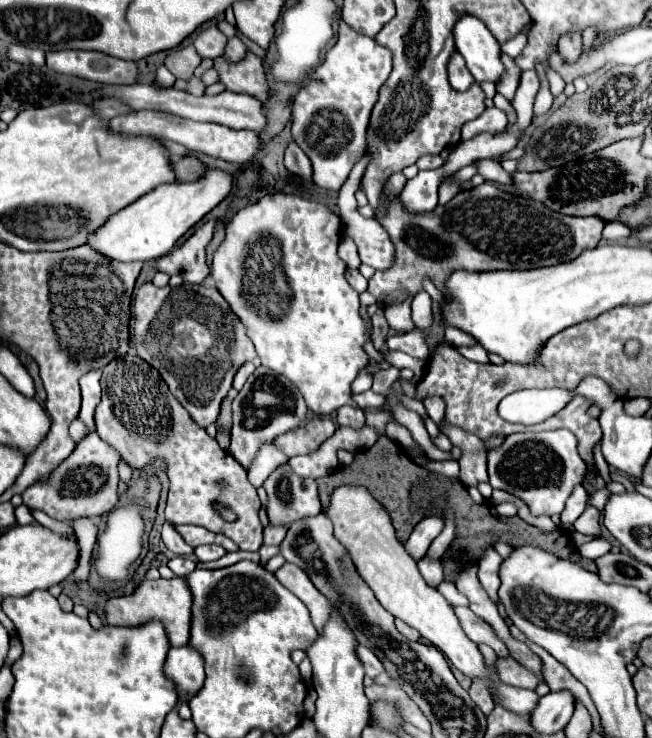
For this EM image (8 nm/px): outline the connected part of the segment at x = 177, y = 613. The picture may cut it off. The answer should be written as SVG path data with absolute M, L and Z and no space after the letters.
M186 578L142 580L132 594L110 598L106 602L106 620L112 626L140 626L152 618L162 618L172 646L188 644L192 624L192 592L186 584Z

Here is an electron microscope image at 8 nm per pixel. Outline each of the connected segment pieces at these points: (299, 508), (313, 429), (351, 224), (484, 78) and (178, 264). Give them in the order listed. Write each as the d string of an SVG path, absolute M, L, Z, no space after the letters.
M288 464L276 468L264 482L264 488L268 492L268 518L272 524L292 524L298 518L314 516L322 512L320 500L318 500L318 488L316 480L312 478L300 478L290 470Z
M312 418L298 428L282 434L276 438L278 448L286 456L300 456L314 452L324 440L328 440L336 430L336 424L328 418Z
M364 154L360 158L360 162L356 162L356 166L352 168L346 184L340 188L338 192L338 206L340 206L340 212L342 212L342 224L344 224L344 234L350 236L356 246L358 246L358 254L360 254L360 260L368 266L372 266L374 270L388 270L394 262L394 246L392 246L392 240L388 238L388 232L374 220L374 218L362 218L356 210L356 198L354 198L354 192L358 190L360 186L360 180L364 176L364 170L366 166L370 164L370 154Z
M462 16L454 26L456 48L466 60L476 84L498 82L504 76L504 64L500 60L500 44L490 30L474 16Z
M212 220L202 224L202 228L196 228L196 232L180 248L158 260L158 270L170 276L180 274L190 284L202 284L210 276L210 266L206 262L206 246L212 240L212 230Z

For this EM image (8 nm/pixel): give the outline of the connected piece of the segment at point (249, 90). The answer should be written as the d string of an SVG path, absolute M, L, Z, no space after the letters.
M248 52L246 58L238 64L224 62L222 57L218 57L214 59L214 66L218 68L220 80L226 84L228 90L244 92L244 94L258 98L260 102L268 102L270 88L268 88L266 76L264 76L262 60L258 56L254 56L252 52Z

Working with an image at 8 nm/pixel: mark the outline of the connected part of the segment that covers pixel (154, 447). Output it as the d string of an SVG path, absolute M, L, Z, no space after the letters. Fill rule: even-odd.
M134 352L114 358L102 372L102 402L96 406L94 420L98 436L108 442L132 470L162 460L170 478L166 520L172 524L194 524L210 532L228 536L240 550L262 546L262 524L258 520L260 498L248 482L246 470L200 428L184 406L170 394L166 382ZM214 502L226 504L236 512L234 522L226 522L214 510Z

